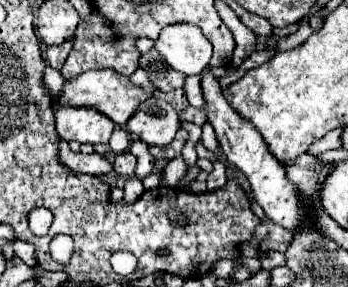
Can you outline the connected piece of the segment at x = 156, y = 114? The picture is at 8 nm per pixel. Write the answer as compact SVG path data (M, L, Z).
M148 98L146 102L140 102L134 116L126 122L126 128L146 144L164 146L172 142L178 132L180 118L168 102Z

